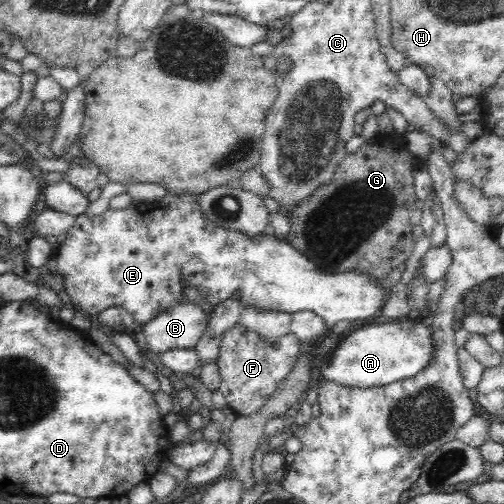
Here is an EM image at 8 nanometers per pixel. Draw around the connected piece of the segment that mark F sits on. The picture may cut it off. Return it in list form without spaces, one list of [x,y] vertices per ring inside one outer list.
[[[236,323],[224,334],[220,344],[216,365],[220,373],[219,391],[223,394],[226,406],[238,416],[250,416],[261,406],[295,367],[301,342],[293,332],[276,339],[275,343],[266,343],[260,335],[248,331]]]

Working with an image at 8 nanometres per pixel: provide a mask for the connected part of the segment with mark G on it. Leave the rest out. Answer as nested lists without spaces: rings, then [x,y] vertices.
[[[378,131],[373,143],[363,143],[357,152],[348,155],[338,165],[329,184],[323,185],[296,205],[288,214],[290,226],[288,235],[278,237],[278,240],[300,251],[310,259],[310,262],[314,262],[319,270],[328,274],[353,270],[365,272],[378,280],[386,279],[394,268],[398,268],[410,258],[414,250],[413,227],[410,220],[418,200],[414,176],[421,165],[423,162],[409,151],[408,140],[404,133]]]

